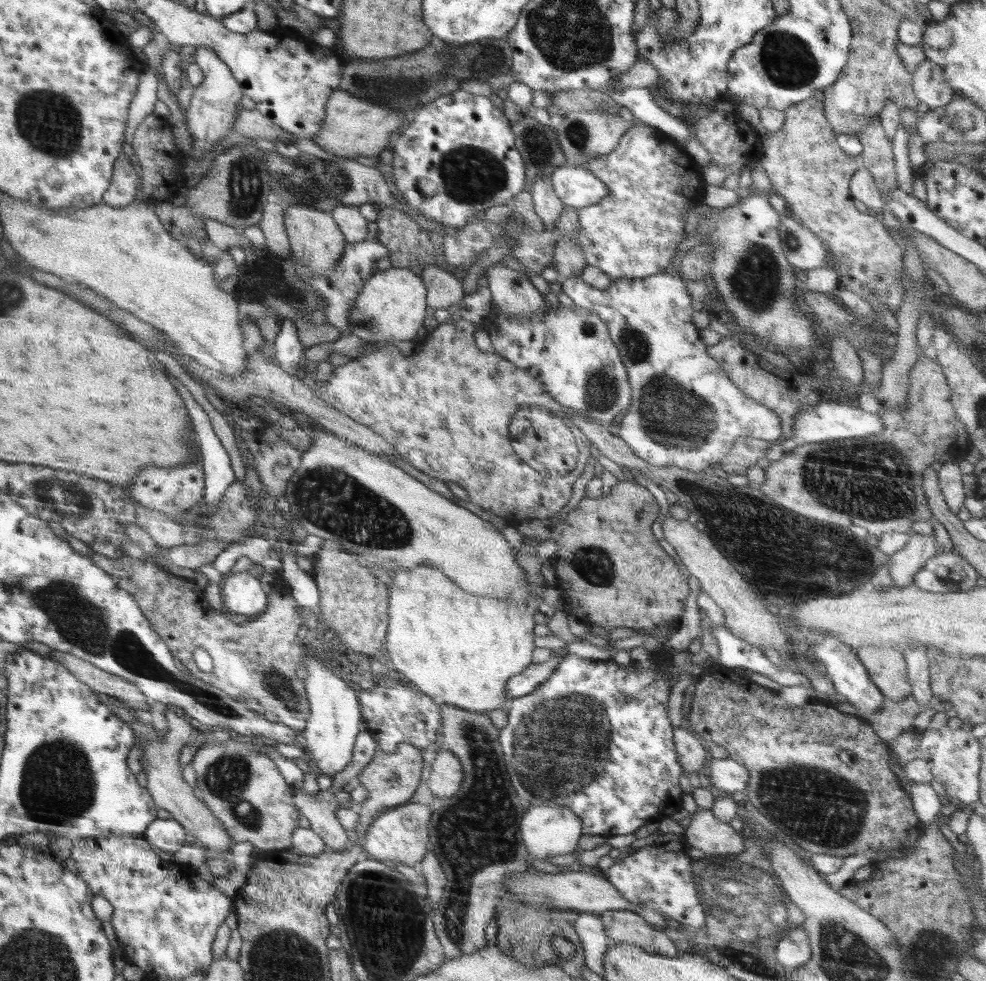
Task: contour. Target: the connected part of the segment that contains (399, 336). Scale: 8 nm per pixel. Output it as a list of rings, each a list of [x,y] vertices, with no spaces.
[[[391,267],[380,270],[371,275],[362,283],[360,294],[356,297],[354,305],[349,312],[349,332],[359,336],[366,342],[387,340],[397,344],[402,340],[414,341],[416,333],[423,327],[424,315],[427,306],[427,288],[421,277],[416,276],[411,270]]]

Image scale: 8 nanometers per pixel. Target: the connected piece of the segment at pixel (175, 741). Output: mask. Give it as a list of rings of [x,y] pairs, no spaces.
[[[174,709],[164,711],[166,718],[166,734],[164,737],[158,737],[156,729],[150,723],[143,722],[138,716],[136,722],[129,722],[128,726],[134,730],[136,740],[143,742],[143,753],[140,762],[141,770],[146,774],[146,789],[151,792],[152,798],[155,799],[156,806],[168,810],[178,822],[183,823],[190,832],[194,833],[194,839],[205,844],[211,853],[232,854],[233,840],[228,836],[227,830],[224,830],[222,823],[212,814],[210,807],[203,800],[196,800],[192,788],[184,780],[182,780],[182,770],[178,764],[178,756],[180,750],[186,746],[190,734],[192,734],[192,726],[188,720],[184,720],[184,716],[176,715]]]

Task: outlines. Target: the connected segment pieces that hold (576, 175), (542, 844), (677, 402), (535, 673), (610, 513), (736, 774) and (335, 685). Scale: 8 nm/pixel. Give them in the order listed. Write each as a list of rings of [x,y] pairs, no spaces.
[[[563,165],[550,177],[554,192],[565,207],[581,209],[597,203],[609,193],[601,180],[582,167]]]
[[[532,806],[522,815],[519,829],[529,854],[528,859],[540,862],[546,861],[549,856],[575,852],[583,835],[581,818],[565,806]]]
[[[666,271],[641,279],[613,279],[611,284],[604,290],[584,283],[581,276],[574,275],[564,279],[557,289],[567,294],[568,298],[574,301],[576,307],[591,310],[606,322],[610,338],[619,350],[620,358],[626,367],[629,385],[631,386],[631,404],[624,415],[618,419],[620,428],[618,437],[628,444],[630,450],[634,452],[637,457],[643,458],[648,464],[654,466],[675,466],[692,471],[693,473],[699,473],[704,470],[709,472],[712,468],[711,464],[722,461],[724,456],[728,454],[733,442],[738,437],[752,437],[753,439],[774,441],[781,435],[781,422],[778,415],[767,406],[748,398],[748,396],[728,378],[728,375],[720,368],[718,362],[707,355],[707,346],[699,339],[699,329],[692,323],[692,314],[694,314],[695,311],[692,309],[693,299],[687,291],[686,283],[678,274],[672,274]]]
[[[566,649],[554,652],[546,662],[528,665],[522,673],[510,677],[505,686],[509,698],[518,698],[531,693],[541,682],[544,682],[551,672],[568,656]]]
[[[620,481],[615,487],[611,488],[610,494],[606,497],[591,498],[585,496],[580,504],[566,516],[566,519],[560,524],[551,528],[551,539],[557,544],[559,550],[551,557],[554,571],[556,571],[555,587],[560,592],[560,598],[563,600],[565,612],[568,615],[581,618],[587,625],[598,625],[605,631],[610,631],[613,628],[633,628],[634,630],[652,630],[657,625],[670,623],[677,624],[680,620],[682,611],[684,610],[684,603],[688,597],[690,588],[688,585],[689,576],[683,571],[683,568],[678,568],[678,564],[664,551],[658,544],[651,528],[660,514],[660,506],[656,498],[648,488],[643,484],[638,484],[629,481]]]
[[[730,757],[714,759],[710,764],[708,788],[721,795],[744,791],[748,783],[748,771]]]
[[[314,652],[307,660],[306,669],[308,676],[304,679],[309,698],[309,710],[311,716],[307,721],[307,726],[300,732],[300,738],[303,747],[309,752],[311,760],[316,761],[316,766],[320,772],[326,776],[332,777],[344,770],[344,767],[351,761],[353,755],[353,746],[360,734],[361,708],[359,703],[359,692],[348,686],[337,675],[330,672],[322,660],[318,662],[318,657]]]

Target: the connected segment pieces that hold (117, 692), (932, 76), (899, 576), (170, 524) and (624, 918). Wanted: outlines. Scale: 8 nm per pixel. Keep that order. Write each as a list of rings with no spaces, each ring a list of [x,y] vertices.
[[[52,649],[48,657],[55,659],[62,666],[66,666],[76,678],[86,682],[89,687],[98,693],[102,692],[108,696],[113,696],[133,709],[150,710],[151,701],[142,694],[140,688],[136,688],[134,683],[128,682],[125,678],[110,674],[66,652]]]
[[[926,60],[922,62],[912,73],[912,76],[912,89],[914,90],[916,99],[919,103],[927,104],[930,109],[946,106],[956,97],[952,88],[948,85],[940,65],[936,65],[932,61]]]
[[[912,536],[905,548],[890,556],[888,572],[894,580],[894,587],[911,586],[914,584],[916,572],[934,555],[938,554],[934,537]]]
[[[133,498],[131,503],[136,510],[134,524],[140,526],[150,536],[156,546],[170,549],[184,545],[186,537],[177,520],[156,510],[150,510],[144,505],[140,505],[138,501],[134,501]]]
[[[608,910],[599,915],[610,941],[630,943],[654,954],[676,957],[678,947],[661,929],[647,923],[631,910]]]

